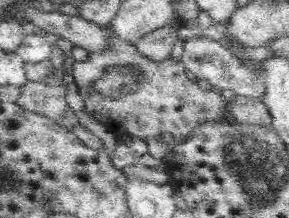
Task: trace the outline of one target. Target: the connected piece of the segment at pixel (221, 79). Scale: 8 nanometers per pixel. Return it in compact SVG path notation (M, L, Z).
M193 36L183 41L184 52L182 53L182 63L185 68L195 74L198 79L205 79L216 90L229 89L237 96L246 98L261 99L265 93L265 82L257 76L243 62L233 55L229 48L225 48L221 42L212 40L206 36Z

